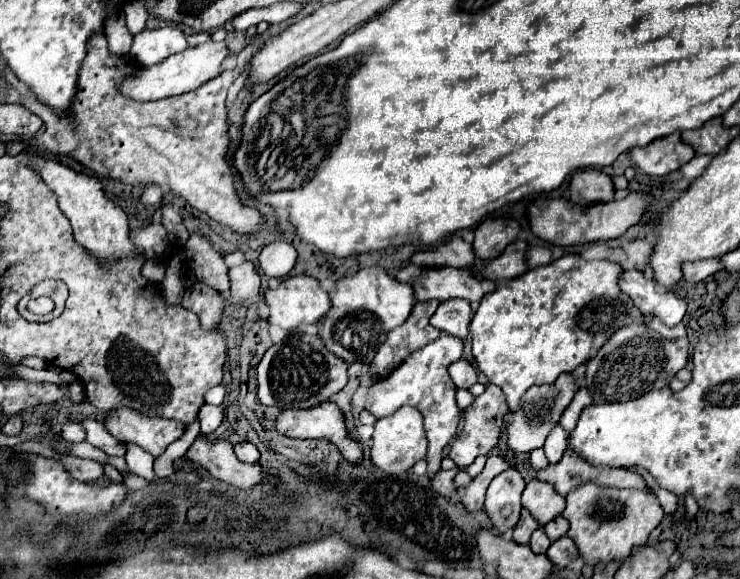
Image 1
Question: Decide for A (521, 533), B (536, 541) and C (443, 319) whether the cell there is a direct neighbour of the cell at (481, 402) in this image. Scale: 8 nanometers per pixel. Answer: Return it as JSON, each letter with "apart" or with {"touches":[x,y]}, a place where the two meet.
{"A":"apart","B":"apart","C":"apart"}

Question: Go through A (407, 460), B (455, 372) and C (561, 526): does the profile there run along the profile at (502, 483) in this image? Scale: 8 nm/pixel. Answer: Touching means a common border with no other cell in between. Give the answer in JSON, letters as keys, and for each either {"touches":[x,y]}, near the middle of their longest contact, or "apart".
{"A":"apart","B":"apart","C":"apart"}

